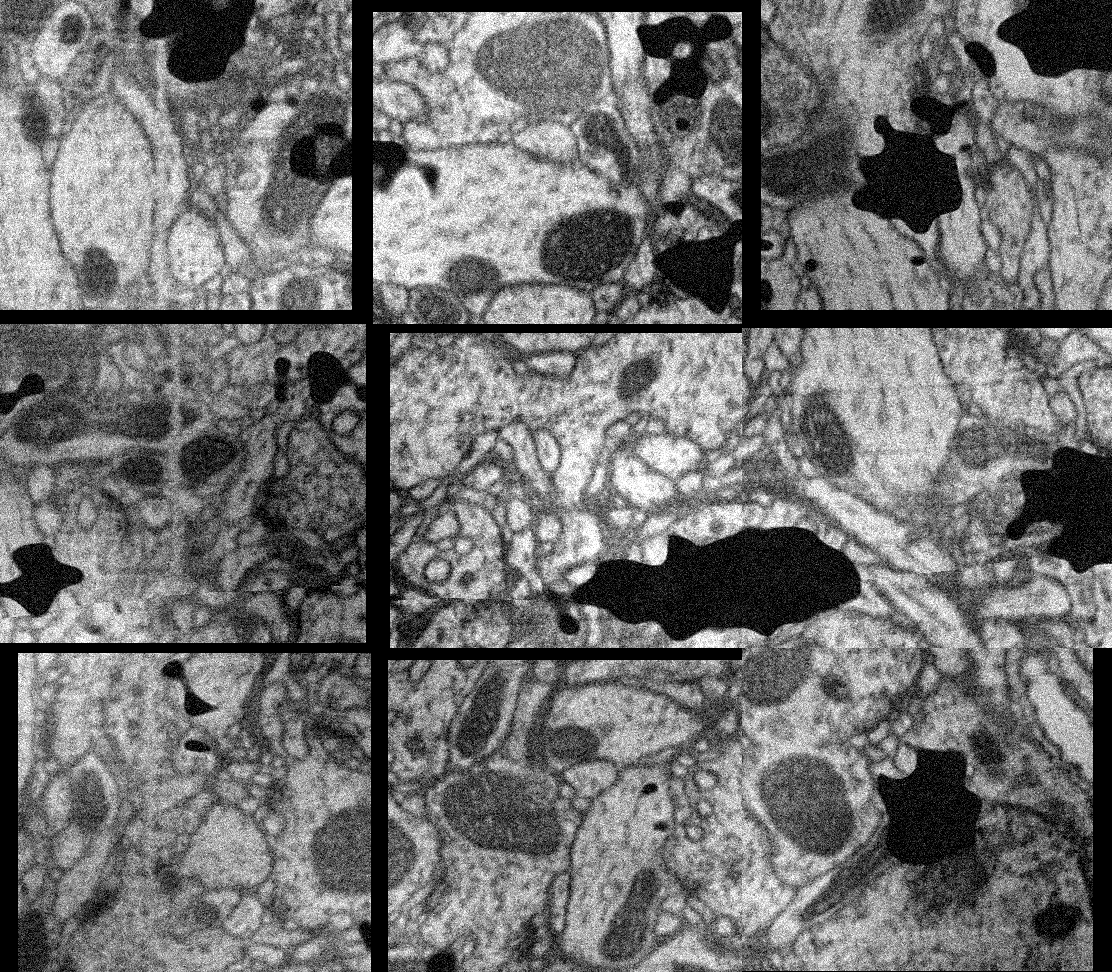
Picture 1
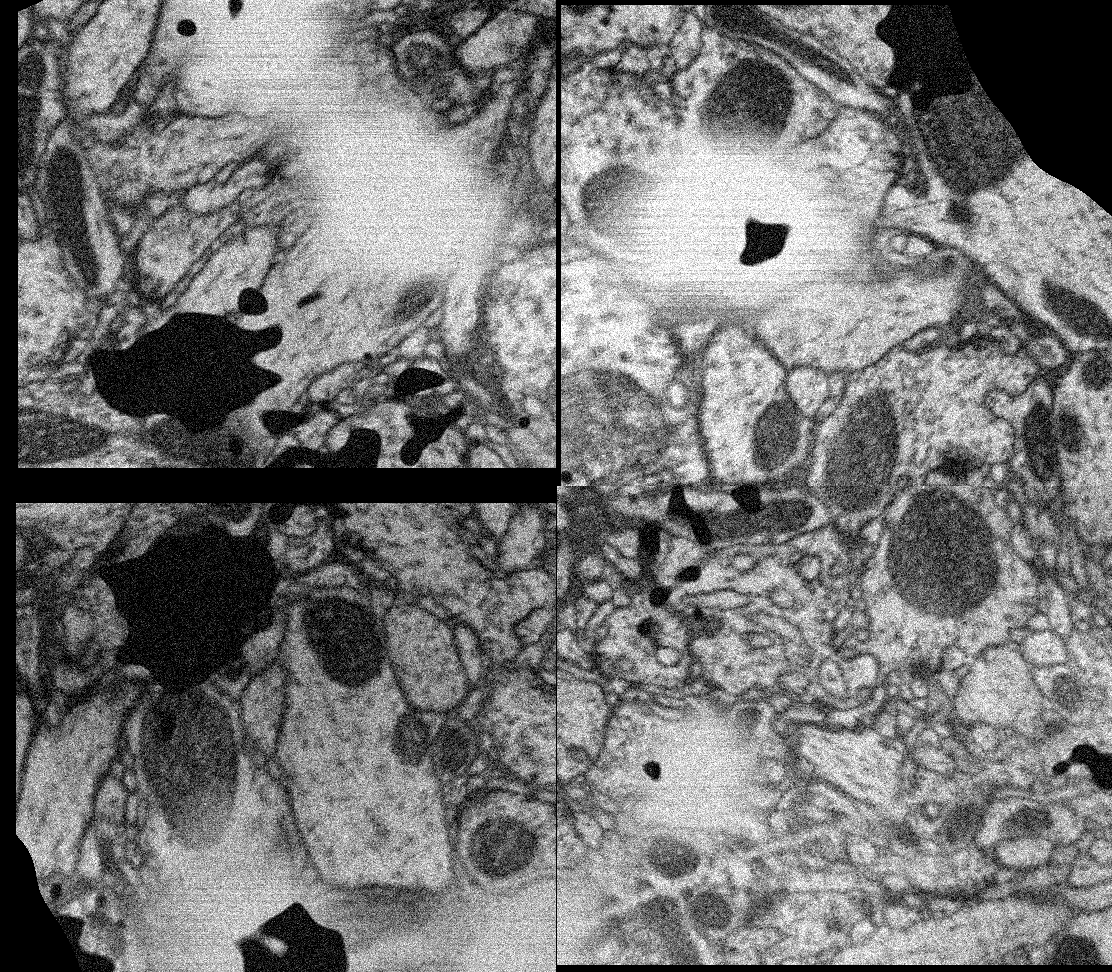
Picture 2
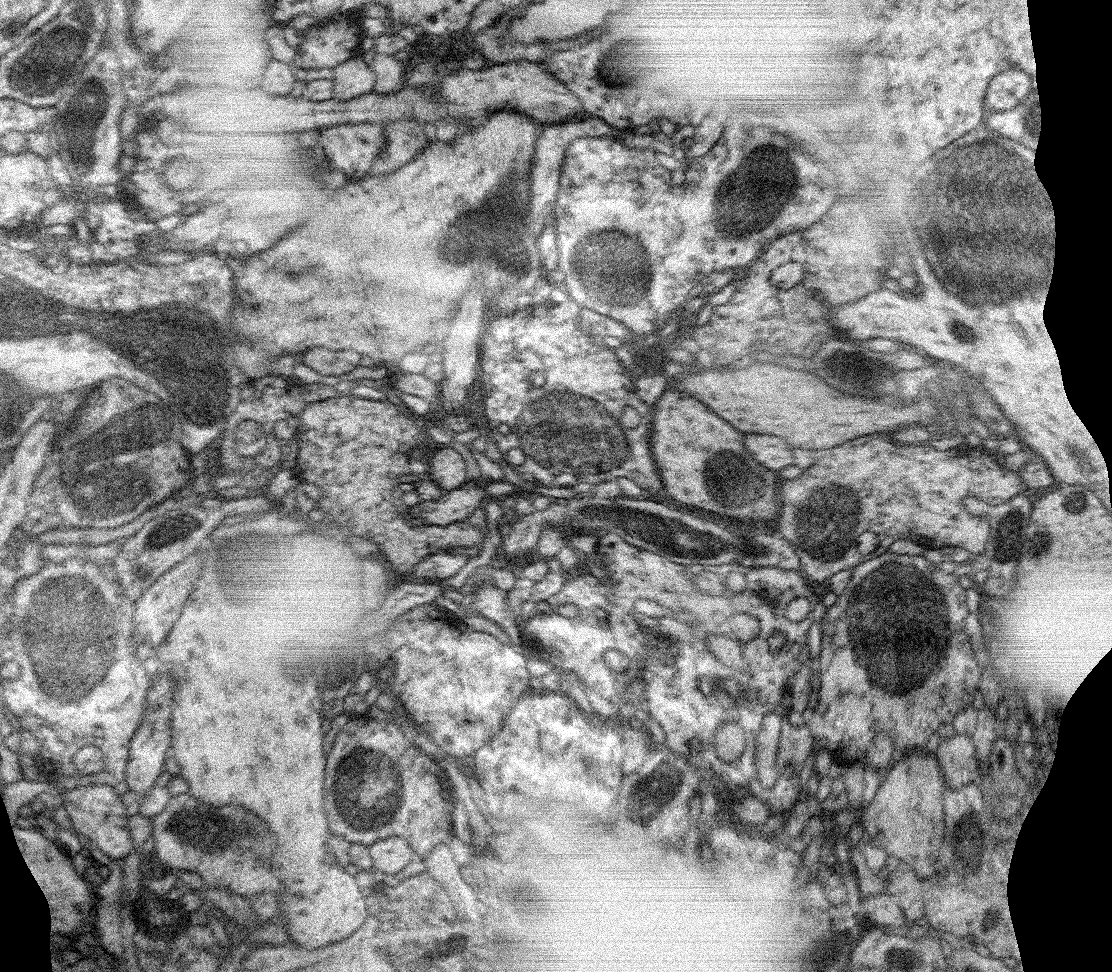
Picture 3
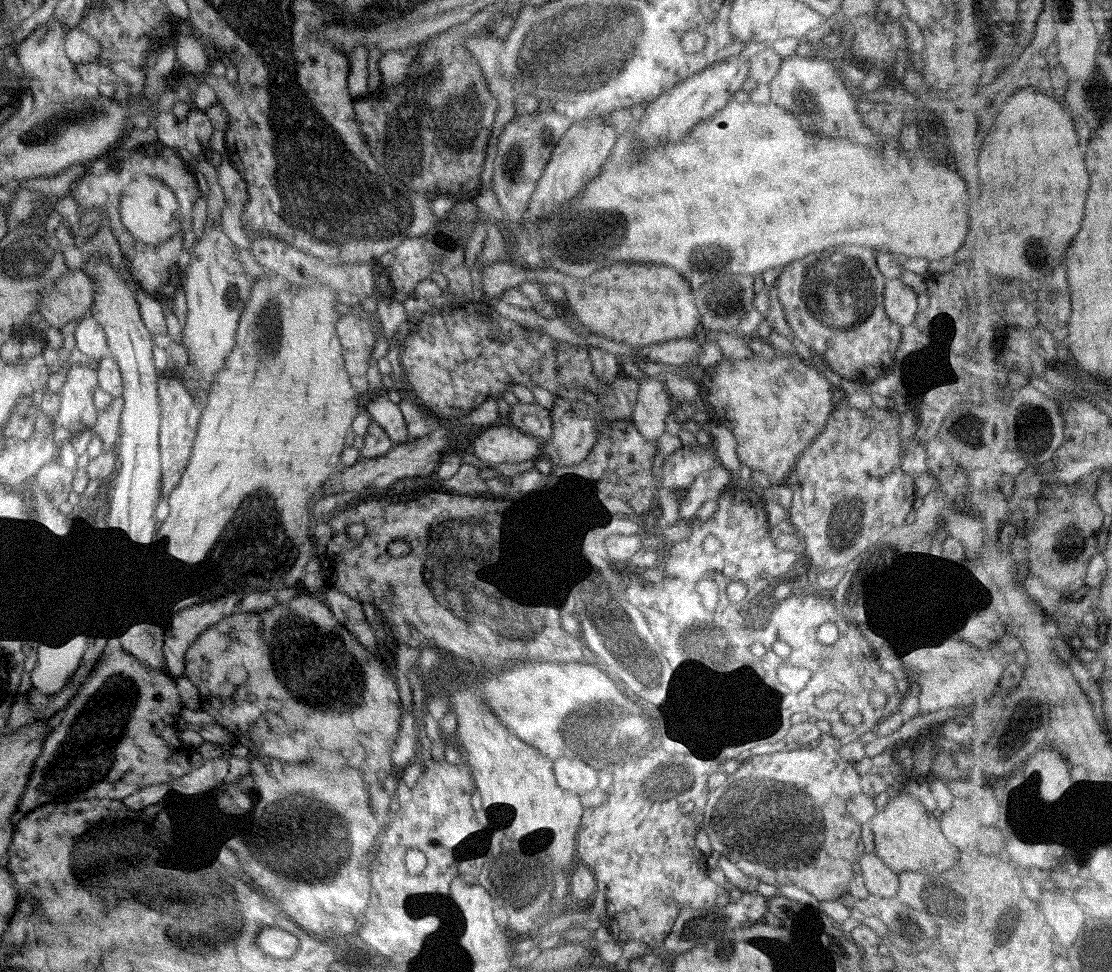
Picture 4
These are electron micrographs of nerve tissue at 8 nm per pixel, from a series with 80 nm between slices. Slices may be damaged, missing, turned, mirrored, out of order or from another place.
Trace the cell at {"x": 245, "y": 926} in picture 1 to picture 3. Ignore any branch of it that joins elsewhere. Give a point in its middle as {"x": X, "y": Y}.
{"x": 959, "y": 762}

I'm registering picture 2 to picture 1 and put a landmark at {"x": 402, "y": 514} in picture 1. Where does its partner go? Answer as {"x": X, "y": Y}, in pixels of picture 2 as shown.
{"x": 633, "y": 701}

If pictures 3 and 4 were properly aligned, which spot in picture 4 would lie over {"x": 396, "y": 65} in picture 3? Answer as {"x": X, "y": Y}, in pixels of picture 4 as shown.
{"x": 102, "y": 477}

